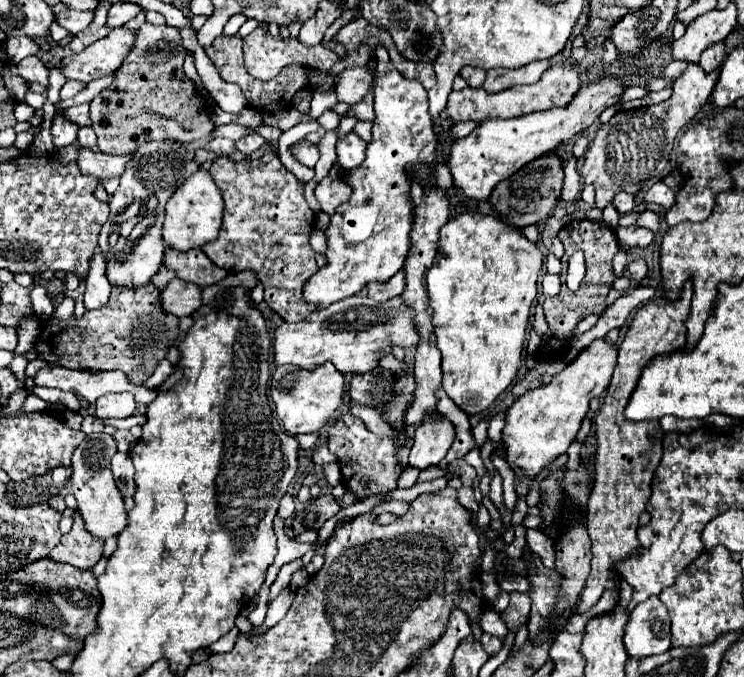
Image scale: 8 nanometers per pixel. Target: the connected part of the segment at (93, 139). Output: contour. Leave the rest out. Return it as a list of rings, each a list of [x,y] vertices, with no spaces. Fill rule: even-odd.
[[[81,127],[77,134],[77,140],[83,147],[91,148],[97,142],[97,137],[92,127]]]

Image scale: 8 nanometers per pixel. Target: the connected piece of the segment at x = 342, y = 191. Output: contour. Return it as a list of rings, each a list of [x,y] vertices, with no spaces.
[[[324,177],[316,185],[316,191],[314,191],[322,211],[328,213],[328,215],[332,215],[338,205],[348,201],[350,193],[352,193],[352,189],[342,179],[330,179],[330,177]]]

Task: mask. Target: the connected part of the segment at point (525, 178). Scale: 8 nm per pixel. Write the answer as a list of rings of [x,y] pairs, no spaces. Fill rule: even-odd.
[[[550,153],[550,155],[544,155],[544,157],[524,165],[512,177],[500,181],[490,195],[490,203],[494,207],[496,217],[500,217],[502,221],[506,221],[514,227],[522,229],[526,225],[536,225],[552,215],[552,209],[556,207],[556,203],[560,199],[562,181],[564,181],[562,161],[556,153]]]

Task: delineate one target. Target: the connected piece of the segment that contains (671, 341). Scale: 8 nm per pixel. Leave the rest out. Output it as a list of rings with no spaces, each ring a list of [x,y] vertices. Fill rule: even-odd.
[[[686,283],[680,301],[656,299],[646,307],[638,309],[634,321],[620,345],[618,363],[602,401],[602,407],[596,415],[596,439],[598,453],[594,463],[594,491],[588,499],[586,527],[592,539],[592,573],[588,577],[586,589],[578,601],[578,611],[588,611],[588,605],[594,605],[606,589],[608,579],[612,577],[612,567],[628,555],[634,555],[638,549],[638,517],[646,509],[648,497],[652,493],[652,477],[662,457],[662,437],[664,431],[658,421],[630,421],[624,417],[628,397],[636,387],[642,369],[660,355],[676,353],[686,343],[684,321],[690,313],[692,285]]]

